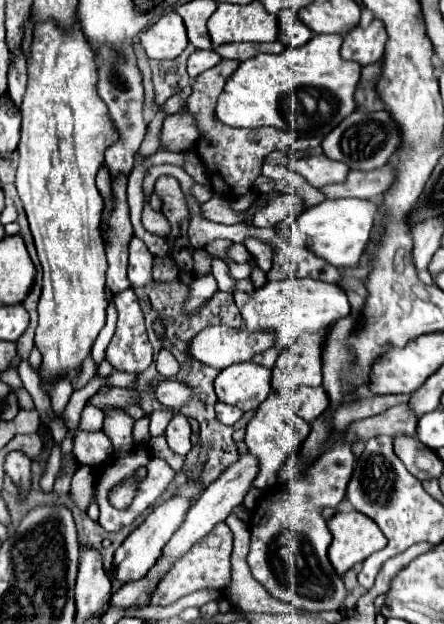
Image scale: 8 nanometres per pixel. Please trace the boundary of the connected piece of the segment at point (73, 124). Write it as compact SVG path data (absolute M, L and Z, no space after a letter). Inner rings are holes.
M48 19L34 27L34 39L30 45L30 57L26 59L28 85L20 105L22 127L18 143L18 171L16 189L24 205L38 257L44 269L42 297L38 303L38 329L36 347L42 353L40 379L46 389L62 377L72 375L76 367L82 365L90 353L100 329L106 323L106 297L104 297L104 273L106 257L104 243L100 237L100 219L104 201L96 189L96 173L104 161L104 149L116 139L116 131L108 119L108 107L98 99L96 81L96 55L90 49L78 23L70 27L60 27L56 21Z

